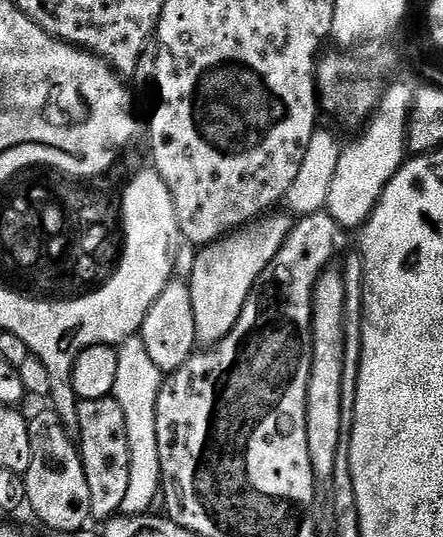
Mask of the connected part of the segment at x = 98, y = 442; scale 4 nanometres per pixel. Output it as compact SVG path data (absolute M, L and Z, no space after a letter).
M116 399L86 400L78 405L78 445L80 459L86 468L86 484L90 484L90 512L92 518L107 520L122 511L122 499L130 485L130 448L126 440L126 416L118 408Z

